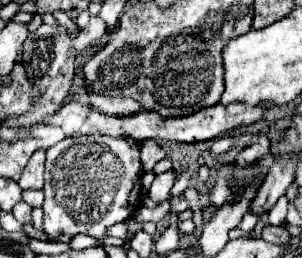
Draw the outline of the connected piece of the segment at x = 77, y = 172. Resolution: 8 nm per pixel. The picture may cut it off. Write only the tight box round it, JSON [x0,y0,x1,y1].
[43,135,143,239]

